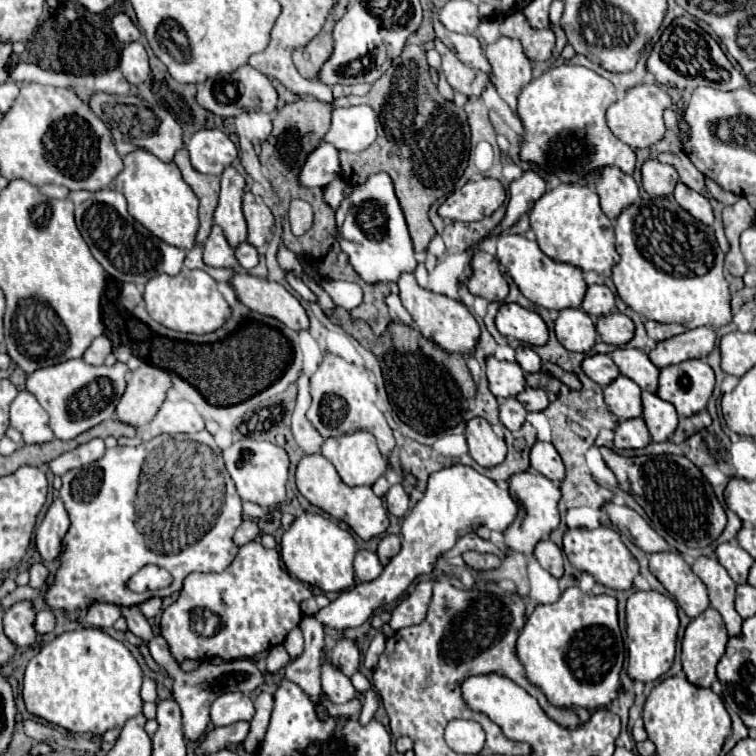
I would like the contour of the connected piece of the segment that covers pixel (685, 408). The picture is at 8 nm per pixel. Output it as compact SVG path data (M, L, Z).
M687 359L661 369L657 395L673 403L679 417L689 417L705 409L713 387L713 369L703 359Z

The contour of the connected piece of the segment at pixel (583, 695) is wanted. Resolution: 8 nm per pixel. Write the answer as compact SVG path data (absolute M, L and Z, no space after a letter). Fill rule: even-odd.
M567 587L557 603L539 605L529 615L529 621L517 639L517 657L523 663L529 681L539 685L553 705L579 705L587 711L607 707L617 699L621 689L619 673L623 667L623 639L617 619L617 599L611 595L585 595L579 587Z

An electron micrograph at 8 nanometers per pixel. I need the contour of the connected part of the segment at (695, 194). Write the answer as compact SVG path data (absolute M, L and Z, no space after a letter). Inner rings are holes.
M681 181L675 185L675 201L689 213L693 213L693 217L697 217L699 221L703 221L705 225L711 225L713 223L713 209L711 209L711 203L705 195L701 195L699 191L693 191L689 189L687 185L683 185Z

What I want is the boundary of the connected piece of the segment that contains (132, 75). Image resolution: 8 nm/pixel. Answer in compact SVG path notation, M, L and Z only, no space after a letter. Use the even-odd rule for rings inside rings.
M139 41L125 45L119 59L119 71L125 75L125 79L131 85L145 81L145 77L149 75L149 57Z

